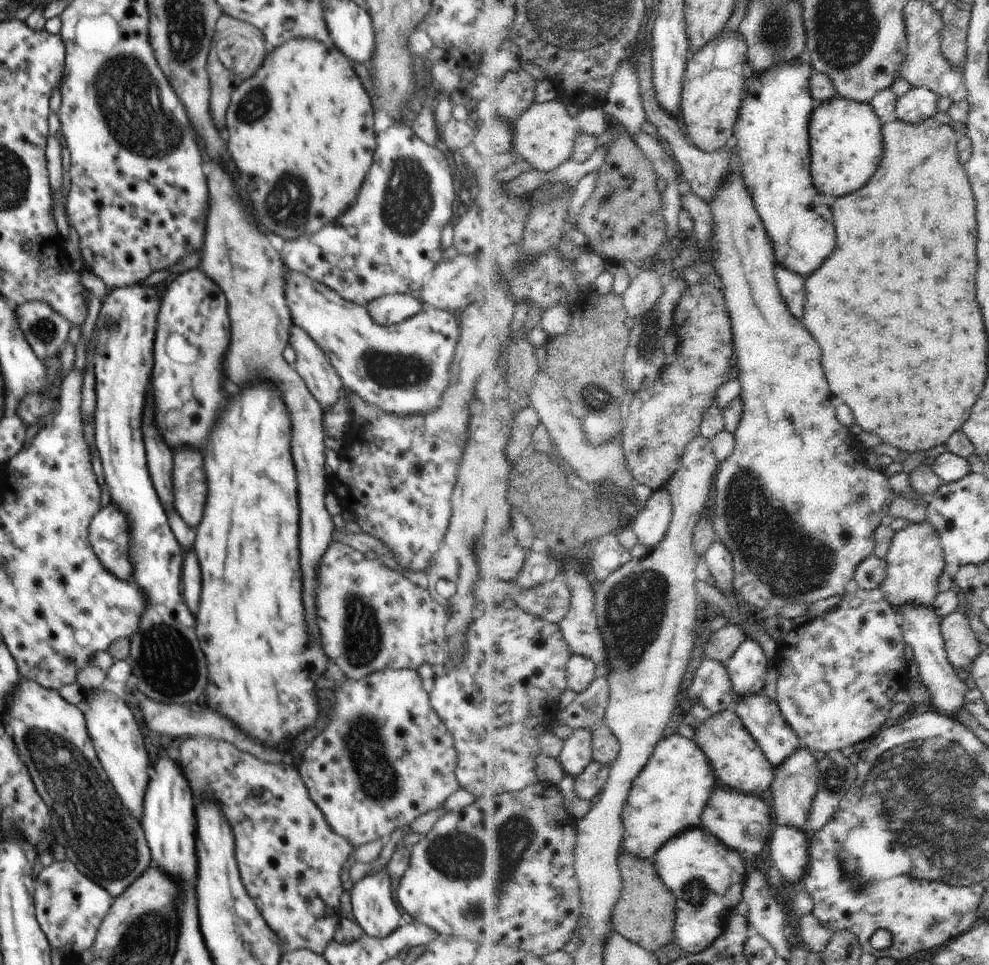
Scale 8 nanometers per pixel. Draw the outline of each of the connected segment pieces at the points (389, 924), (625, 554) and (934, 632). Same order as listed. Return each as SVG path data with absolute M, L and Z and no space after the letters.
M386 866L364 876L353 884L351 894L351 917L366 935L385 937L398 927L402 914L394 903L391 876Z
M618 532L603 536L591 549L593 570L598 580L604 582L632 559L632 552L618 538Z
M907 606L900 613L907 643L913 648L915 661L920 668L919 679L928 687L931 703L935 711L942 716L956 720L956 716L964 708L967 694L970 692L966 684L954 672L954 667L947 657L946 642L943 639L942 622L933 608Z

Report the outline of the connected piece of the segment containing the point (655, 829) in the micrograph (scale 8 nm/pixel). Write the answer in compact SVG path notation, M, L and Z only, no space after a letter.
M676 733L660 742L655 755L651 758L648 766L636 779L631 797L628 799L627 808L624 811L624 822L626 836L624 847L626 852L634 853L646 859L650 856L656 858L663 846L672 838L686 833L687 830L697 829L703 826L703 814L710 800L714 797L715 790L721 787L715 768L712 766L711 758L706 751L696 742Z

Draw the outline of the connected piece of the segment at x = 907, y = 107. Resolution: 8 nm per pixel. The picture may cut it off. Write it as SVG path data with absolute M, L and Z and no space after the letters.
M914 87L899 100L892 116L884 117L883 122L887 124L898 119L915 125L924 124L937 112L938 98L939 96L934 94L934 91L926 87Z

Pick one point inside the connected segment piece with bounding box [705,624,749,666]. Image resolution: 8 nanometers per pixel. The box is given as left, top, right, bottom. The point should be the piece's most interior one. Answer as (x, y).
(723, 644)

